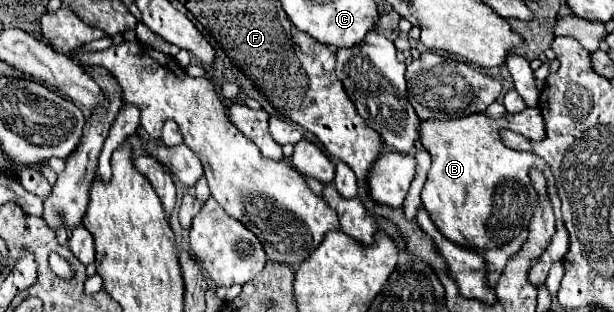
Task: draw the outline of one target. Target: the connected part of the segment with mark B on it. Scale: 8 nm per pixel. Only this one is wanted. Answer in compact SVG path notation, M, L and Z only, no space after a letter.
M531 107L517 115L507 113L497 121L485 113L475 113L455 121L423 121L417 149L431 155L431 169L421 191L421 201L431 221L449 241L461 247L471 247L485 257L487 285L495 287L509 257L515 255L527 239L529 217L533 217L533 209L537 205L537 191L533 189L527 171L531 167L541 169L549 181L549 197L557 217L557 233L553 235L543 257L533 265L533 285L539 287L543 285L551 263L561 261L569 251L569 233L561 219L561 201L557 197L555 177L549 165L533 153L507 149L499 139L499 129L503 127L523 133L535 141L545 139L545 121L541 111Z

